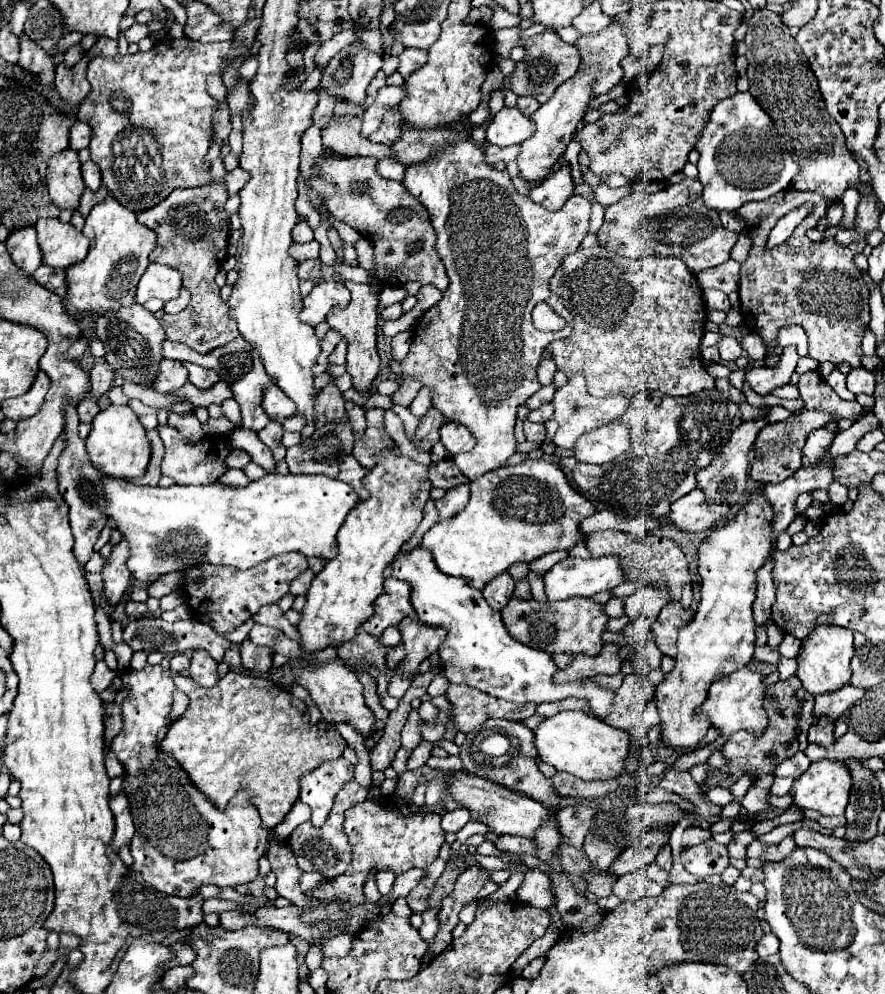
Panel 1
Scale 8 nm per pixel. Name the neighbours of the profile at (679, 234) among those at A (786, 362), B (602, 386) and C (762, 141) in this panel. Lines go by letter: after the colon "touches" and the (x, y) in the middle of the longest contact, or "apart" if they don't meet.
A: apart
B: touches (647, 256)
C: touches (701, 197)

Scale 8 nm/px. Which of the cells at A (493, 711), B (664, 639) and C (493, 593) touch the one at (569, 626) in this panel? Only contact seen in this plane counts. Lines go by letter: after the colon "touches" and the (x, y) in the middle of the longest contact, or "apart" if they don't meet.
A: apart
B: apart
C: touches (506, 604)

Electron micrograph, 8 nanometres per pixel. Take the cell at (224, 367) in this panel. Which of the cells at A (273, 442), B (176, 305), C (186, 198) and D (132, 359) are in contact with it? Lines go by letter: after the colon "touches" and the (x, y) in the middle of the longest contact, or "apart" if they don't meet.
A: touches (265, 426)
B: apart
C: touches (196, 350)
D: touches (162, 348)

